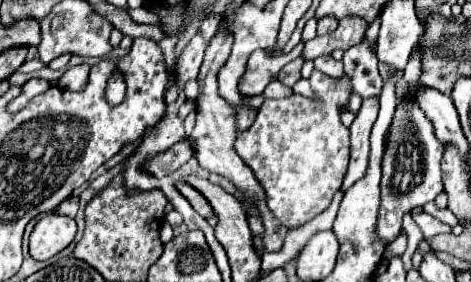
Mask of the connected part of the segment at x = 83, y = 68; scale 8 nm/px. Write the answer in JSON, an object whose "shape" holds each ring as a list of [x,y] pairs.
{"shape":[[[79,64],[79,66],[67,68],[67,72],[57,80],[57,86],[71,90],[71,92],[81,92],[81,90],[85,90],[85,86],[89,82],[89,72],[91,72],[89,64]]]}

